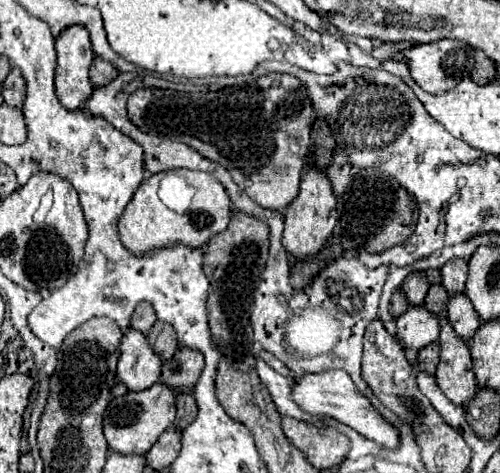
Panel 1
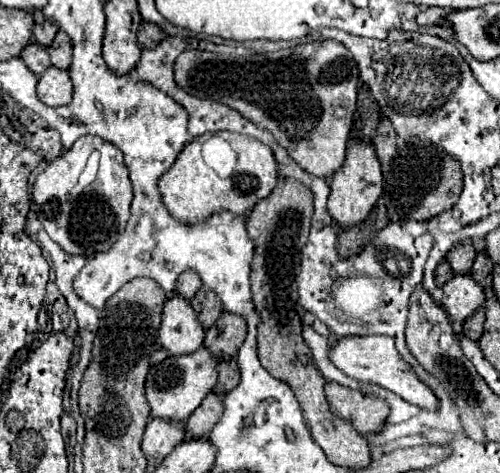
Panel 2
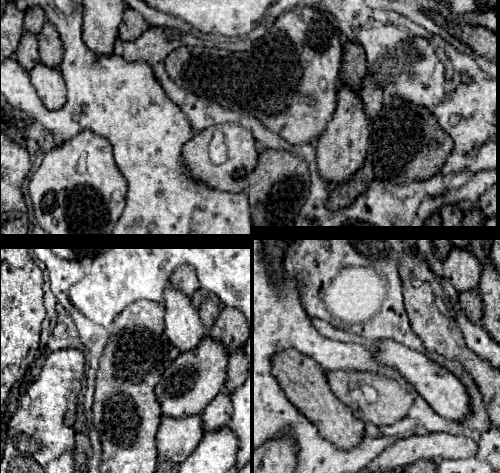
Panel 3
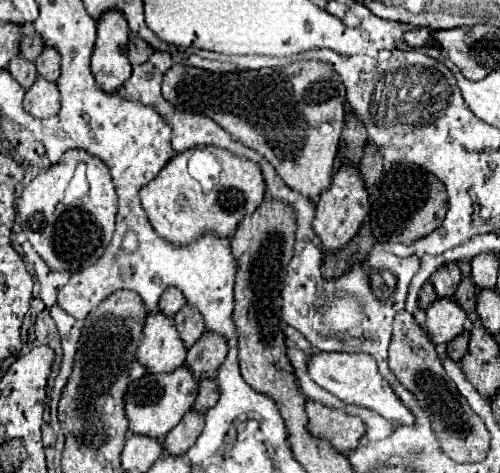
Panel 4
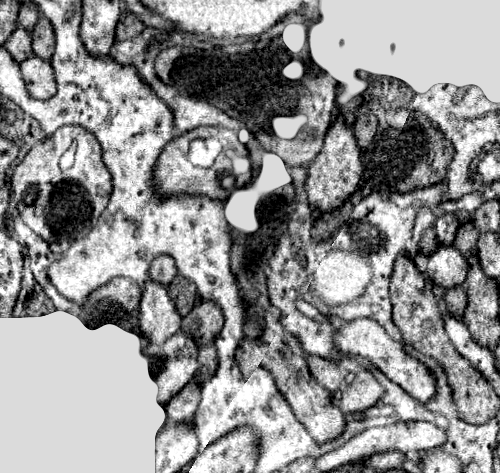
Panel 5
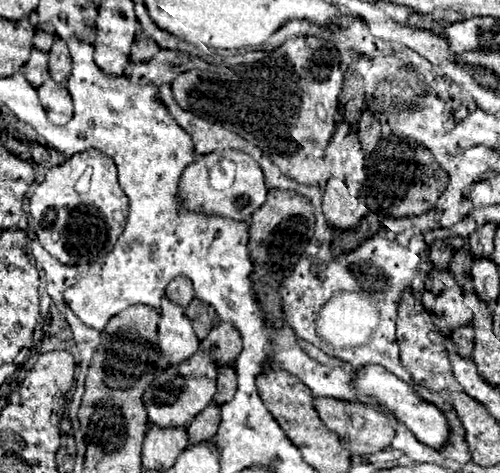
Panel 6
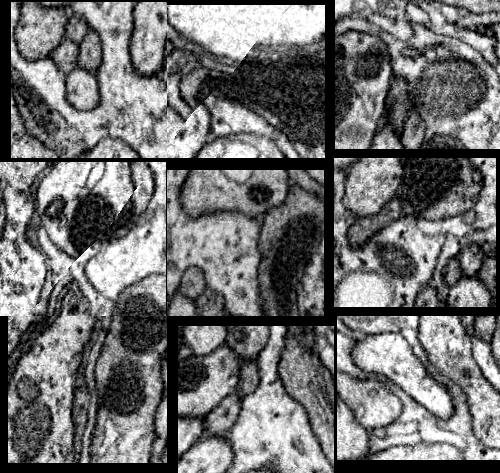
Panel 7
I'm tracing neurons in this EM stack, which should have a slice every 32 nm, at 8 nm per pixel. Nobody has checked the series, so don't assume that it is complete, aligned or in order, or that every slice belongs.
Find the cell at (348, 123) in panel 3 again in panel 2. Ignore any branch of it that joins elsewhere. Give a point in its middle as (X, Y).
(355, 189)

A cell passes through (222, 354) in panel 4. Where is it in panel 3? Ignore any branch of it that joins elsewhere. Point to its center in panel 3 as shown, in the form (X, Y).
(231, 328)

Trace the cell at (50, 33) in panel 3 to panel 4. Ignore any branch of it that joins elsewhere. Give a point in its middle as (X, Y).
(48, 64)

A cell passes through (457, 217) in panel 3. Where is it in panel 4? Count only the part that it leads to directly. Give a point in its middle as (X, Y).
(446, 281)

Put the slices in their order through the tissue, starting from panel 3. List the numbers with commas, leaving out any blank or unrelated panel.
3, 6, 5, 7, 1, 2, 4

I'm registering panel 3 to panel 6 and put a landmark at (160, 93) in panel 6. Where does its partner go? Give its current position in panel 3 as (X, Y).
(151, 72)

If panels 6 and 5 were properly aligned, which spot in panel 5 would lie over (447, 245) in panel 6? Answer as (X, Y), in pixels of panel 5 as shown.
(454, 216)

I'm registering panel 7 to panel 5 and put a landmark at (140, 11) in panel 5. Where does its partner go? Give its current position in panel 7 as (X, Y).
(170, 31)

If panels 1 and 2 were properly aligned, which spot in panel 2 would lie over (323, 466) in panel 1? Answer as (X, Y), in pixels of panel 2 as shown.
(366, 429)

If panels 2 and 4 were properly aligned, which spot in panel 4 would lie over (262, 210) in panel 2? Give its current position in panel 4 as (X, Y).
(248, 226)

